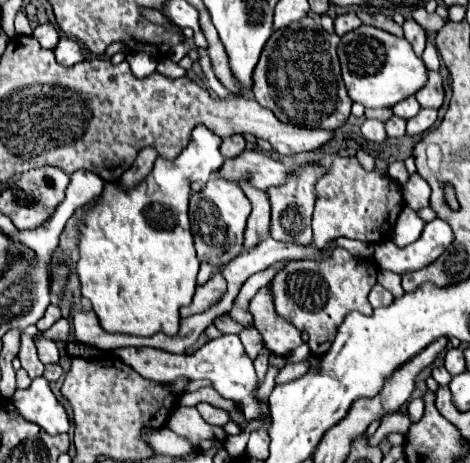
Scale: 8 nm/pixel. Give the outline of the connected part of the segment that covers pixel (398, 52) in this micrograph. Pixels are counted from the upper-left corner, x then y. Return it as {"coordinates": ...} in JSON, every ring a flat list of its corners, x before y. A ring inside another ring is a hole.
{"coordinates":[[360,26,340,38,338,58,348,96,364,108,392,108,416,94,426,82,426,66,406,38,396,38,374,26]]}

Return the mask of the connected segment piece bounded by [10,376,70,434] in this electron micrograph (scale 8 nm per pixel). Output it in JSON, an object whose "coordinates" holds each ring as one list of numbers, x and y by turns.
{"coordinates":[[40,376,34,378,28,388,16,388,10,402,14,404,16,412,24,416,24,420,38,424,48,434,62,434,68,432,70,422,64,406,54,398,50,390,50,382]]}

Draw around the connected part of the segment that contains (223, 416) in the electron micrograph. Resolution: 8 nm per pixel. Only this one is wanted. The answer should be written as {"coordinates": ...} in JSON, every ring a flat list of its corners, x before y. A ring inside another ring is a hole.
{"coordinates":[[198,404,198,411,204,420,208,420,208,424,216,424,216,426,224,426,226,422,230,422,230,416,226,410,216,408,212,404]]}

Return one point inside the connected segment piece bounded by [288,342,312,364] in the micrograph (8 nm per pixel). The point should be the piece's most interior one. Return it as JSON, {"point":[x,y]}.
{"point":[302,352]}

